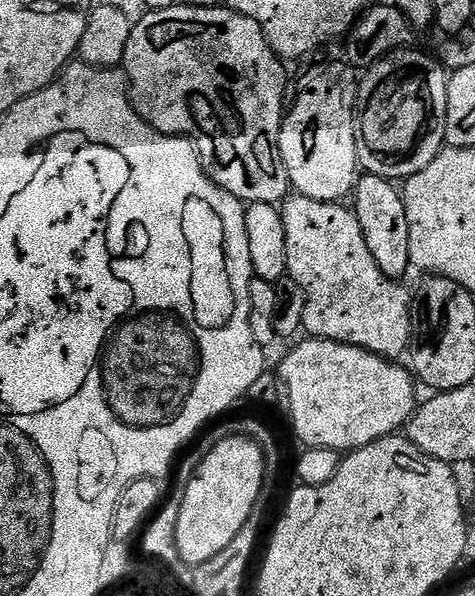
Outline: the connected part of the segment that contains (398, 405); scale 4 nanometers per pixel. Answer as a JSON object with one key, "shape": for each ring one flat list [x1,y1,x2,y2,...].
{"shape":[[320,339,304,340,282,359,279,368,279,380,287,405,289,401,289,417,293,420,293,429,302,441,302,446,352,451,367,447,384,437,392,437,408,426,419,404,419,396,414,374,404,364,401,366,396,360,380,357,354,345,340,345,337,341]]}

